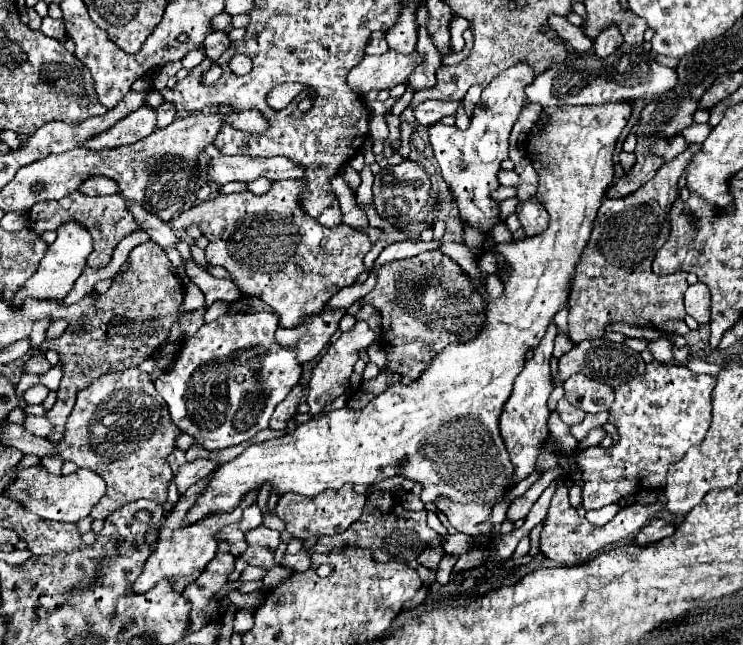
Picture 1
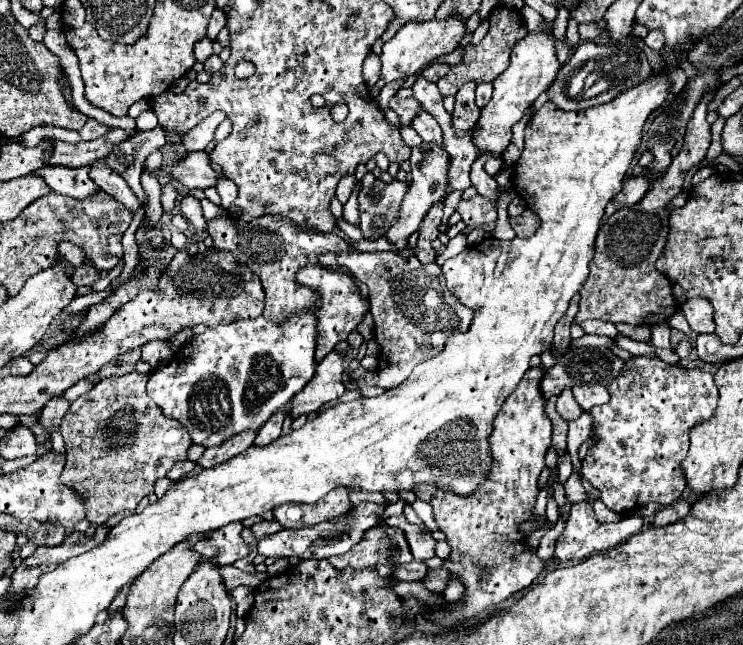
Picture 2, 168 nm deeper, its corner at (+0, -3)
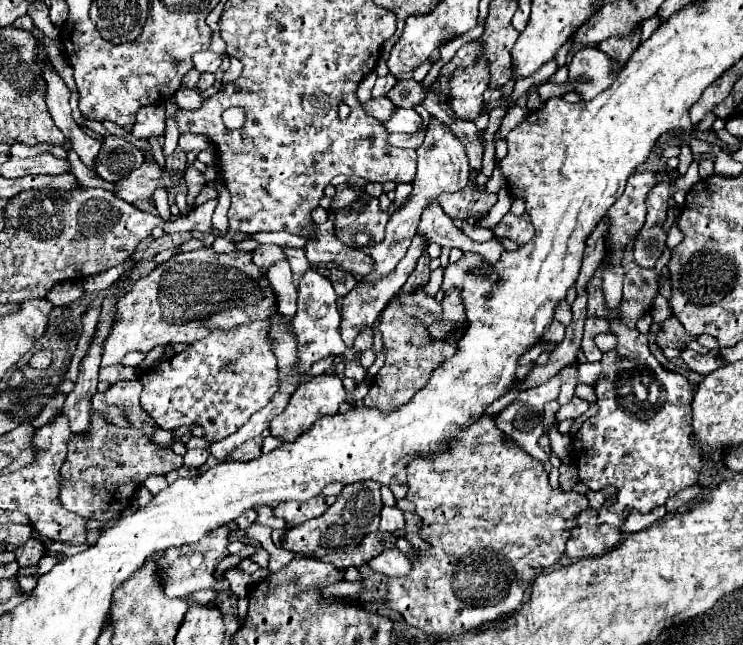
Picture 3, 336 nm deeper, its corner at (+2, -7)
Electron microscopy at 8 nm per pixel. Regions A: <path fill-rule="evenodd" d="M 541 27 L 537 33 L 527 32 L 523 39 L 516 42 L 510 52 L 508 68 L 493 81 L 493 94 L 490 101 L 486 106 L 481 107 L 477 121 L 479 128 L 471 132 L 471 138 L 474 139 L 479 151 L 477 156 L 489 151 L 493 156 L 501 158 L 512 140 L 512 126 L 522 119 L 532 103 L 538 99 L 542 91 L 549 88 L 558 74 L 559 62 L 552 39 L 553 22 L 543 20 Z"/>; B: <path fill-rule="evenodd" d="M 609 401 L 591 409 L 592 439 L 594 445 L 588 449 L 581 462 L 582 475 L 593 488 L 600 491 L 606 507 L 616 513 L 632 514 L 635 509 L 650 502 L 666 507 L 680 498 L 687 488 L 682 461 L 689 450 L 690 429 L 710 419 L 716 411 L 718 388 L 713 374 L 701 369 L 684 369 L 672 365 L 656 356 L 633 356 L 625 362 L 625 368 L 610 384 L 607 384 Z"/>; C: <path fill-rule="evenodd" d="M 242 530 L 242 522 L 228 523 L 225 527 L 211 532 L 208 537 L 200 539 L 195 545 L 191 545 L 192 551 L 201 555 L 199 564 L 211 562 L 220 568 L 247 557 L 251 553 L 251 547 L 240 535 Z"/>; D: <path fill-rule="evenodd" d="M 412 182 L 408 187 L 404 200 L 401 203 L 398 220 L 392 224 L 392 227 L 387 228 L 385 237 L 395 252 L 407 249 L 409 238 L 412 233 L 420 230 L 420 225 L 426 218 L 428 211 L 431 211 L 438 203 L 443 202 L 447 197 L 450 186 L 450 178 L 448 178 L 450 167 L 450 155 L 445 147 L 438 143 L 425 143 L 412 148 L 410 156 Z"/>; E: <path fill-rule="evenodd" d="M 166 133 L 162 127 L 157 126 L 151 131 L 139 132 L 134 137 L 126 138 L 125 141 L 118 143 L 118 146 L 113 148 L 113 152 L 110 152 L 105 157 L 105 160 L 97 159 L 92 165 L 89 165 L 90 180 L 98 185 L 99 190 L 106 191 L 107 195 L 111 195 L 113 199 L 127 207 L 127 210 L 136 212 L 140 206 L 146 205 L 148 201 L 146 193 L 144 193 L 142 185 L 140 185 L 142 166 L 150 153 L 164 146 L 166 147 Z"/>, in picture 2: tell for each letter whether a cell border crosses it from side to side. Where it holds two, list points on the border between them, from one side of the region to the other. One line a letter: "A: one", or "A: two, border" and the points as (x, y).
A: one
B: one
C: one
D: one
E: two, border (105, 159), (105, 162), (123, 179), (142, 205)

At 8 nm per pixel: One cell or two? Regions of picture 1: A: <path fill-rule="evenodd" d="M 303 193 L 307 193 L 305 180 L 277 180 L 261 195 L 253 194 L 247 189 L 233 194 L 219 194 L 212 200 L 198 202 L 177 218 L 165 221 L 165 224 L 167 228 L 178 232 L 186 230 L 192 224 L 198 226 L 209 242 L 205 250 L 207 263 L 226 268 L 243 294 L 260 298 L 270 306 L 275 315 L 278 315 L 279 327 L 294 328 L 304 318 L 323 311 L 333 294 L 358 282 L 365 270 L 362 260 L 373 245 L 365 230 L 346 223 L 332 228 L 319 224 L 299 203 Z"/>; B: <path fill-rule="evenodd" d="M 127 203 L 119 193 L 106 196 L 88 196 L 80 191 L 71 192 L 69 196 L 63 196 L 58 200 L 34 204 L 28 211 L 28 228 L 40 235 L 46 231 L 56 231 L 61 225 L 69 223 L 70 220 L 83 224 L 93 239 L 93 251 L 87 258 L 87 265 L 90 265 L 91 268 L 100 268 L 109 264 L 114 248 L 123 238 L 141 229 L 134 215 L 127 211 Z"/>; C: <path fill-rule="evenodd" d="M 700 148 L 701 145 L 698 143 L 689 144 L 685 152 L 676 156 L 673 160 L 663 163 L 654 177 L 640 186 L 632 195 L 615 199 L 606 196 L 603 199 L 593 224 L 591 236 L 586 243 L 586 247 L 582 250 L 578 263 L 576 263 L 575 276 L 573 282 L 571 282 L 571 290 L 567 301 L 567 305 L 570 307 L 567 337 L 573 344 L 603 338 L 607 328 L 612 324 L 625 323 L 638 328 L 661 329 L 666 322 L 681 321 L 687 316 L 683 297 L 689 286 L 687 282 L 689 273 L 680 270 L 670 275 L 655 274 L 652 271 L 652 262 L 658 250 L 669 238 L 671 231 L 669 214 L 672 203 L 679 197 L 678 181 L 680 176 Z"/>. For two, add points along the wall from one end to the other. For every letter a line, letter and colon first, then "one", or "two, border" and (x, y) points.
A: one
B: one
C: one

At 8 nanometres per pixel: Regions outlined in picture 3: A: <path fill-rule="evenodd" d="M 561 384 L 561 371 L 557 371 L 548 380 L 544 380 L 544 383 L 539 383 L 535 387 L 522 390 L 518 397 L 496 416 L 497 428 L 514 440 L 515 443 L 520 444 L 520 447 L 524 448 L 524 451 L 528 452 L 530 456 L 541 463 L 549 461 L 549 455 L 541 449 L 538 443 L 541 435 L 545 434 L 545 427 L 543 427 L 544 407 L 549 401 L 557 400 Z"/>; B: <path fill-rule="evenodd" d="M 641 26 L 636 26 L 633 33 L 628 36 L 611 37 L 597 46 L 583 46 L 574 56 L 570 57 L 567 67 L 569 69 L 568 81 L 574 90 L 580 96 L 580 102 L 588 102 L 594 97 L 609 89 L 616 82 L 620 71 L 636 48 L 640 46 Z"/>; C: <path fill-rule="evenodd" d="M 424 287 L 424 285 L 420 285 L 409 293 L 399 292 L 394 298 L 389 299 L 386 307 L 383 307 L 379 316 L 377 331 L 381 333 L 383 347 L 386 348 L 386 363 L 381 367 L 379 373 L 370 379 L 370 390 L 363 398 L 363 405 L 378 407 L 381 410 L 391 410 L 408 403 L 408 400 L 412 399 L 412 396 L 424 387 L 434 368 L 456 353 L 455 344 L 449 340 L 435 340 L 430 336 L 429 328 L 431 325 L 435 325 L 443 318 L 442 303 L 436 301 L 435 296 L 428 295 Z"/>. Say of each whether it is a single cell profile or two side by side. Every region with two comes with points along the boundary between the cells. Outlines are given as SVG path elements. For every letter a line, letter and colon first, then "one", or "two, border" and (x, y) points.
A: one
B: two, border (597, 45), (604, 53), (614, 58), (622, 66)
C: one

